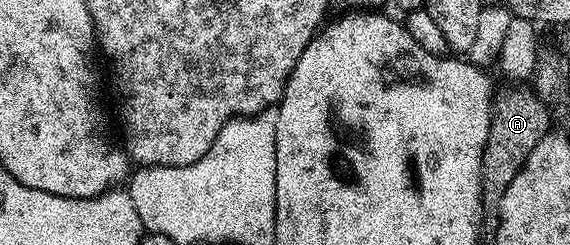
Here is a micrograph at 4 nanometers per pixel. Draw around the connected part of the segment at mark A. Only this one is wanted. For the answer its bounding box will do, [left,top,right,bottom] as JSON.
[481,85,552,213]

